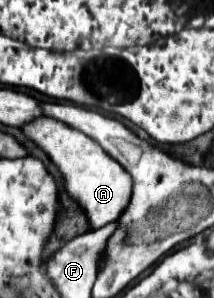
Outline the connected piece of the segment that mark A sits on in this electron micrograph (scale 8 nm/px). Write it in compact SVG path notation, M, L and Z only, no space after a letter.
M48 116L26 124L22 130L58 166L66 180L66 192L86 210L92 228L102 228L104 224L120 218L132 196L132 176L120 164L116 164L116 160L110 158L96 140L90 140L84 132Z

